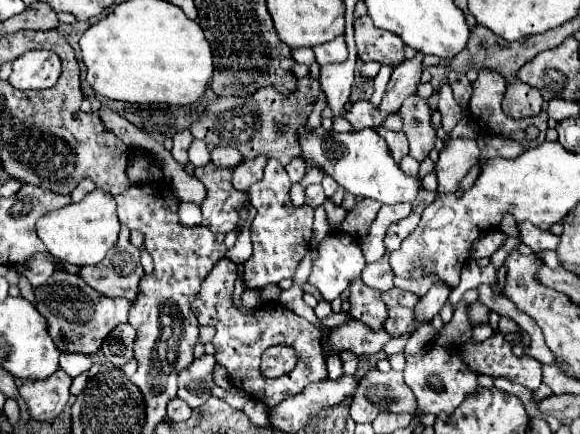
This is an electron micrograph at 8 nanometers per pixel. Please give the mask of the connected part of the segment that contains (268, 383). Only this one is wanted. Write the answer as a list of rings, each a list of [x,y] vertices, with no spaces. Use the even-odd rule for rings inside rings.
[[[222,259],[204,279],[200,293],[192,303],[192,311],[200,327],[212,325],[216,329],[216,335],[212,339],[212,345],[216,349],[214,357],[228,371],[230,383],[242,389],[252,399],[262,401],[266,407],[274,409],[286,397],[302,393],[306,385],[316,381],[326,381],[328,373],[326,373],[326,363],[320,347],[320,337],[322,337],[320,331],[310,321],[298,317],[294,311],[286,309],[280,303],[258,307],[254,313],[242,313],[234,305],[234,297],[232,297],[236,277],[238,277],[238,267],[232,261]],[[272,345],[290,345],[294,347],[298,357],[296,367],[278,379],[266,379],[260,373],[260,355]]]

